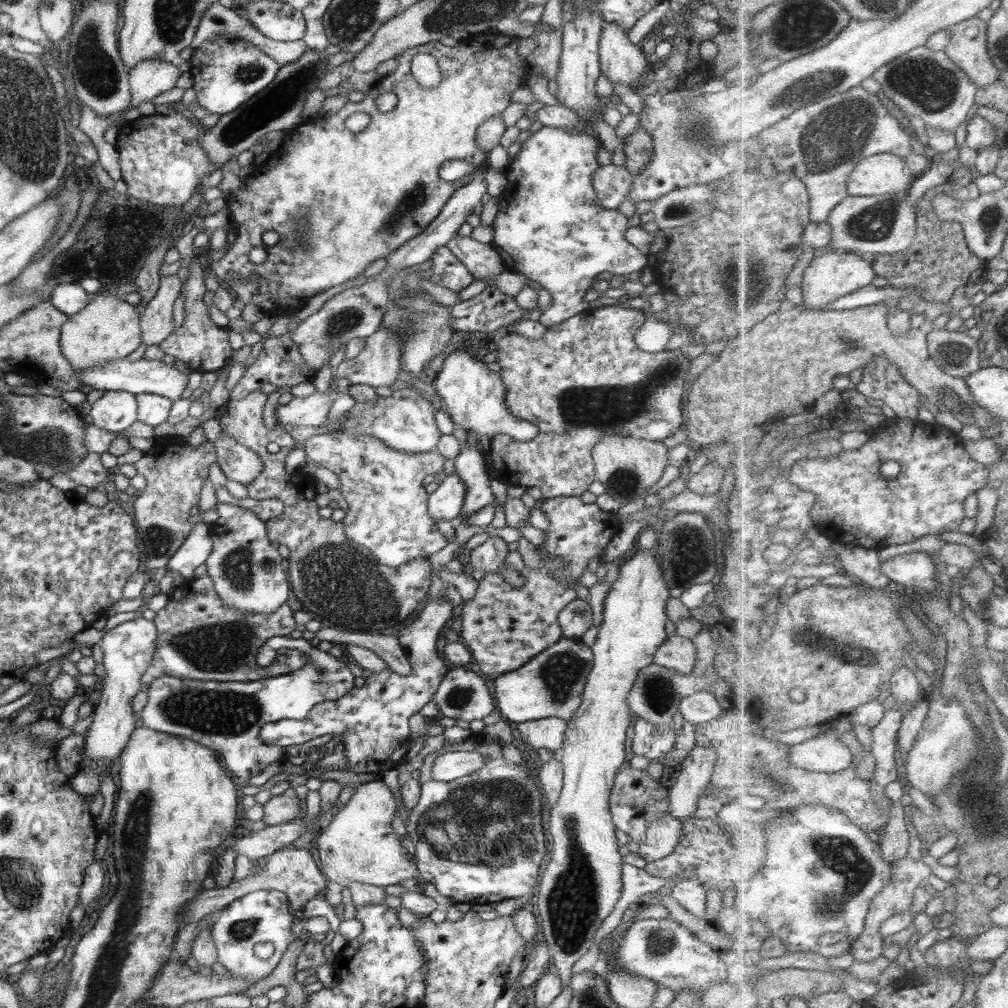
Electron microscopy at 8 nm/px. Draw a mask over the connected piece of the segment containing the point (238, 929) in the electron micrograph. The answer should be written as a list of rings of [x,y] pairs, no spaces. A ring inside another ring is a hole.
[[[279,890],[252,891],[231,902],[218,914],[220,918],[210,928],[218,962],[235,978],[244,978],[253,984],[268,977],[276,969],[288,946],[297,939],[292,933],[292,922],[296,914],[290,913],[288,895]],[[260,942],[273,944],[274,952],[270,958],[261,959],[254,953],[254,944]]]

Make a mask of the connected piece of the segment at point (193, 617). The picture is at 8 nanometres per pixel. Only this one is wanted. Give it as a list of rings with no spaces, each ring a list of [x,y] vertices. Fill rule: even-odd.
[[[207,575],[185,581],[169,592],[168,604],[156,613],[153,621],[157,629],[156,652],[141,680],[147,685],[161,676],[216,682],[268,678],[269,667],[260,667],[256,662],[259,647],[270,638],[286,637],[298,626],[287,603],[272,614],[250,614],[224,606]]]

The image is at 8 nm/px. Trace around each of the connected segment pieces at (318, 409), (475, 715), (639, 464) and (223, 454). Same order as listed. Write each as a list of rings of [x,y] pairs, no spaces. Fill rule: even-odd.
[[[314,391],[312,395],[294,397],[290,402],[276,407],[280,426],[290,430],[300,426],[323,426],[335,394]]]
[[[467,666],[450,668],[434,693],[441,716],[480,720],[494,712],[494,698],[482,676]]]
[[[608,433],[592,447],[595,462],[595,478],[606,485],[606,494],[622,505],[627,505],[639,496],[648,492],[664,473],[668,462],[670,448],[662,441],[649,441],[643,438]]]
[[[223,430],[213,444],[216,448],[217,463],[222,467],[227,479],[248,486],[250,481],[262,473],[264,464],[260,456]]]

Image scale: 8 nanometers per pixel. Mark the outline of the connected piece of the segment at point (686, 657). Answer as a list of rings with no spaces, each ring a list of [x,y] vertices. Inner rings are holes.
[[[672,634],[653,655],[654,663],[688,674],[698,662],[695,647],[690,638]]]

